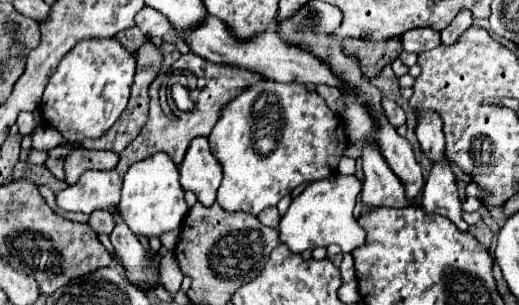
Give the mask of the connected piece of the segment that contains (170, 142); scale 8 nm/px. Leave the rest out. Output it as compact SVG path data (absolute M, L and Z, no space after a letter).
M192 52L180 56L178 60L178 66L182 66L180 62L184 62L184 66L188 70L192 70L194 74L198 74L198 88L194 90L194 100L196 100L196 112L190 112L190 114L182 114L182 112L174 112L176 114L176 120L170 120L162 108L160 108L160 102L158 102L158 88L160 84L154 80L150 84L150 112L148 112L148 120L146 124L142 126L140 134L136 136L136 140L120 154L122 160L118 164L118 172L124 174L128 170L130 164L138 162L138 160L144 160L156 152L166 152L172 156L172 160L176 164L180 164L184 160L184 154L190 146L190 142L196 138L196 136L208 136L210 130L214 128L214 124L218 122L220 114L222 114L222 108L234 100L242 90L254 86L258 80L262 80L260 74L256 72L250 72L250 70L244 70L244 68L238 68L238 66L228 66L228 64L214 64L214 62L208 62Z

